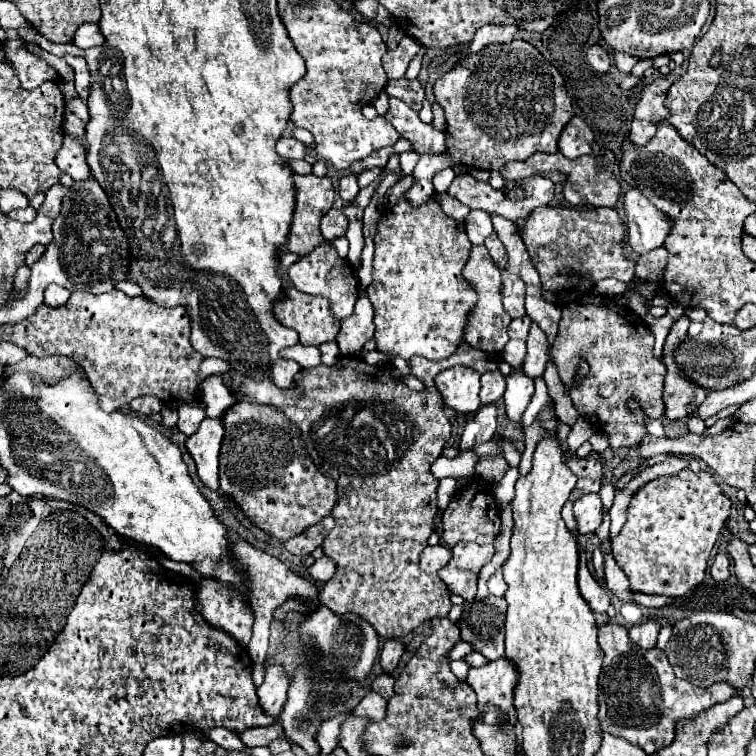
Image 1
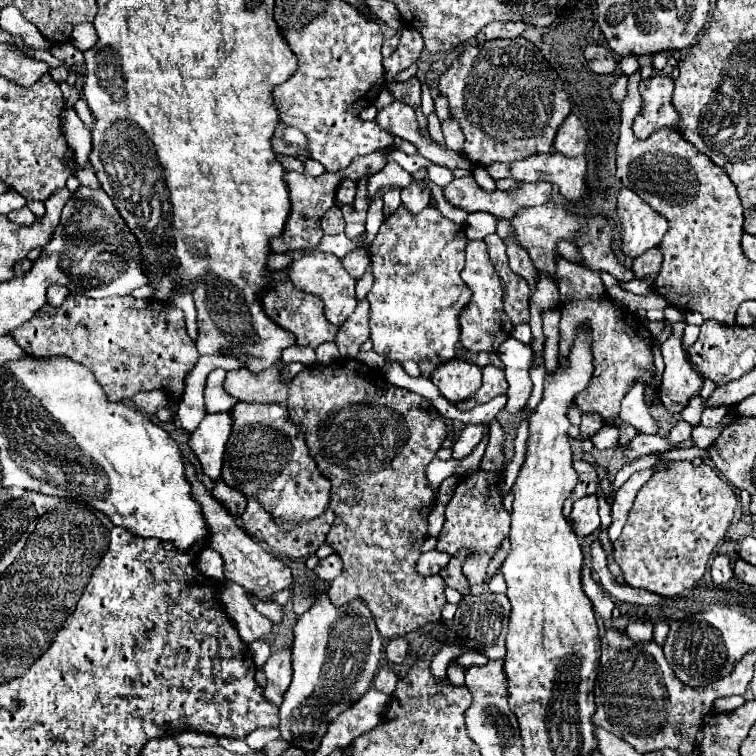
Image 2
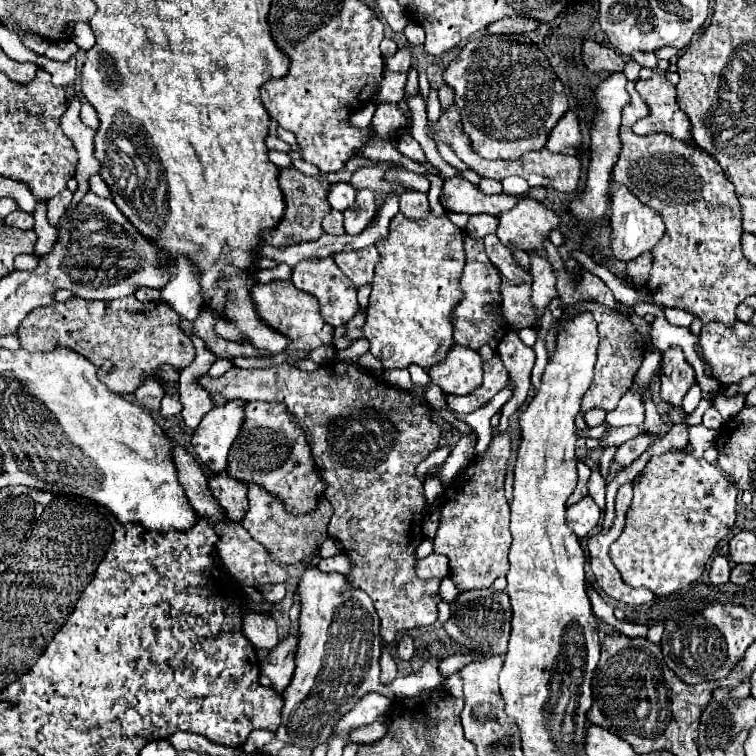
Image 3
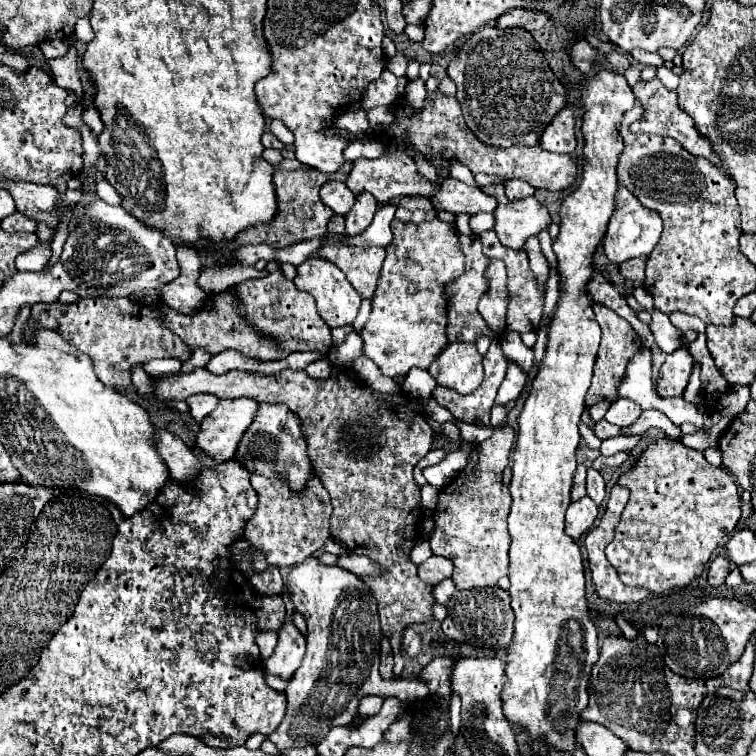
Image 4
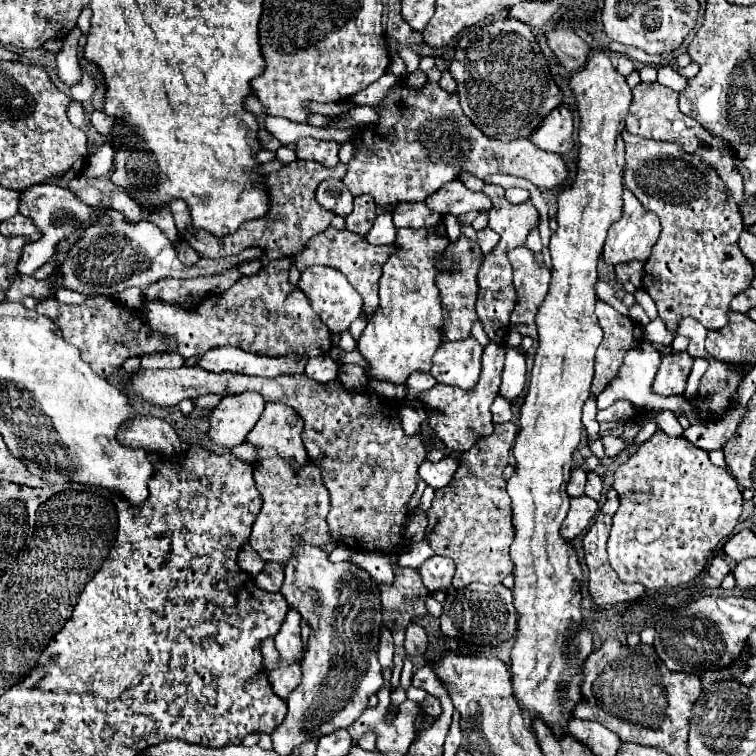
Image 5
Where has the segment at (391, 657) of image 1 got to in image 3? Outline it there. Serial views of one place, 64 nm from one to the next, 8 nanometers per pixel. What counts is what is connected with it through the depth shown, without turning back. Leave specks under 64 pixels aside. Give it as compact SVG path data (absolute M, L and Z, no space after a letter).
M402 634L398 638L398 656L402 660L410 660L414 654L414 638L410 634Z

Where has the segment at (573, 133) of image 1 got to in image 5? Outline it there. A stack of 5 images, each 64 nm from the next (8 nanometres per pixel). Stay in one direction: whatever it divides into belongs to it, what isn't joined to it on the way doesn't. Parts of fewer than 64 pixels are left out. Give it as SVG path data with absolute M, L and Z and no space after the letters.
M558 106L548 116L544 116L544 120L536 126L536 130L528 136L528 140L536 144L540 150L564 154L574 146L572 132L574 132L574 122L570 110Z

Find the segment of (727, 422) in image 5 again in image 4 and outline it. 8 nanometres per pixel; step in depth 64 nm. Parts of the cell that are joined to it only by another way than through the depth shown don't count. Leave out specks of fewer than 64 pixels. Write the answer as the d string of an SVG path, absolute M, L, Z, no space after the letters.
M722 416L718 424L712 424L710 428L702 428L694 434L684 434L682 436L682 442L688 444L688 448L694 448L694 450L700 450L704 452L706 448L712 448L712 446L718 446L718 440L720 436L726 432L726 428L732 424L734 418L730 416Z

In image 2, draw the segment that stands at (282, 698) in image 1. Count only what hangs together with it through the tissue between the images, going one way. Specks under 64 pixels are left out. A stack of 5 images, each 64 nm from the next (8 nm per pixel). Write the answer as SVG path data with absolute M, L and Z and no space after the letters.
M284 646L280 650L274 650L270 658L262 666L268 684L264 686L264 696L272 700L276 706L282 704L282 696L292 680L292 648Z

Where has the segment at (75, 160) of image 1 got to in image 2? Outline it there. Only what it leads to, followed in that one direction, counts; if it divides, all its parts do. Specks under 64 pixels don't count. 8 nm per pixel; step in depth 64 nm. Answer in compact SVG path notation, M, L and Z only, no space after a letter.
M74 164L74 176L80 180L80 184L82 186L90 186L90 188L102 188L100 186L100 180L96 178L96 174L94 174L94 170L88 166L88 168L80 168L78 164Z

